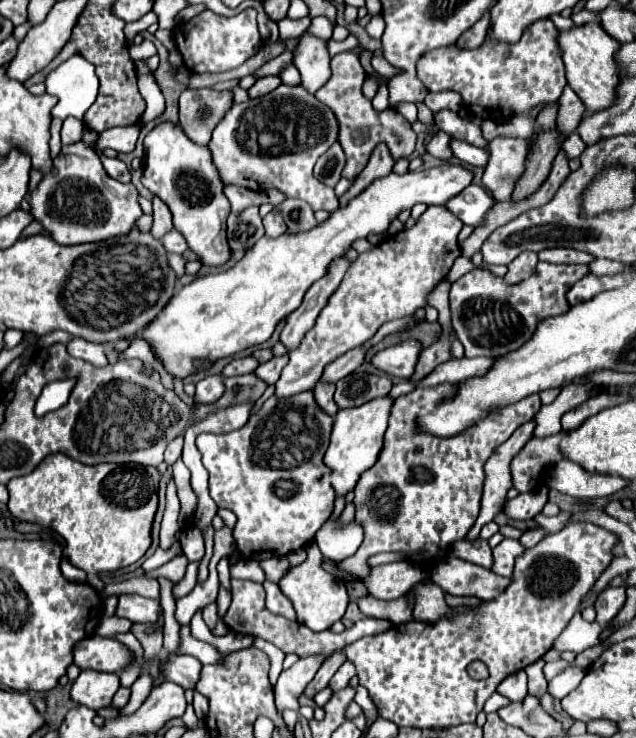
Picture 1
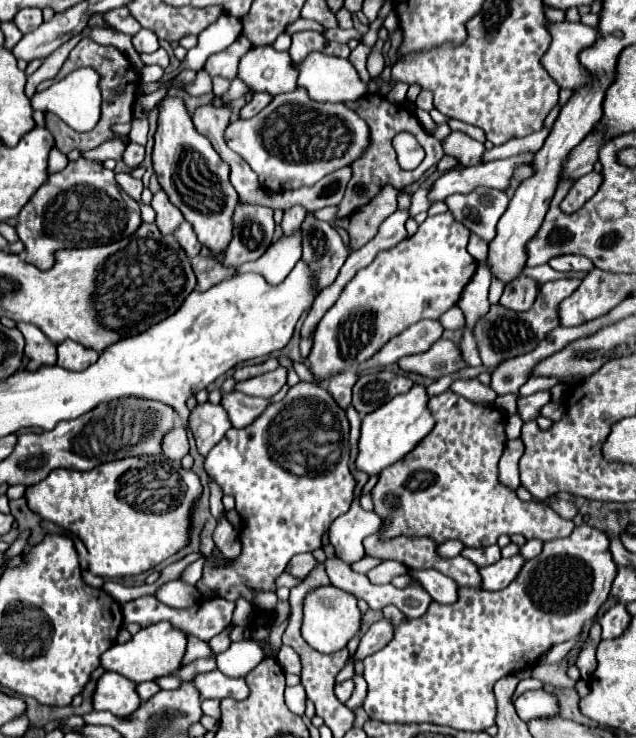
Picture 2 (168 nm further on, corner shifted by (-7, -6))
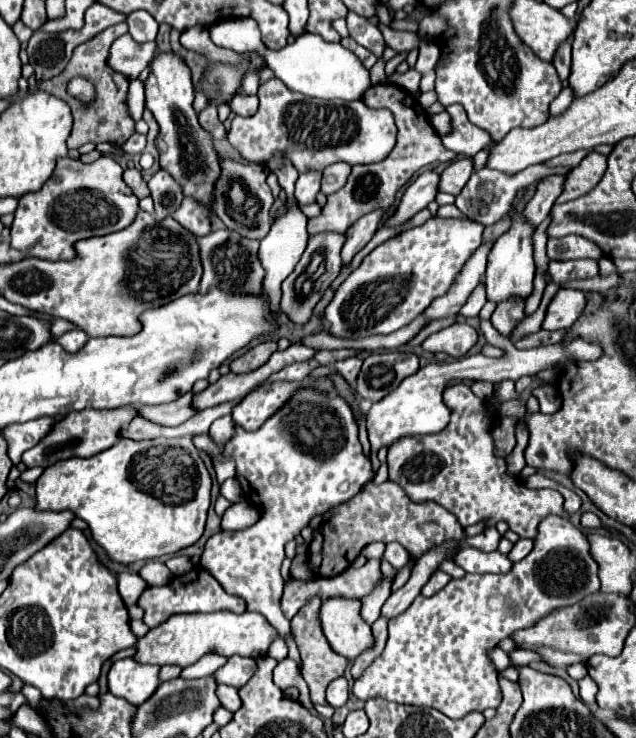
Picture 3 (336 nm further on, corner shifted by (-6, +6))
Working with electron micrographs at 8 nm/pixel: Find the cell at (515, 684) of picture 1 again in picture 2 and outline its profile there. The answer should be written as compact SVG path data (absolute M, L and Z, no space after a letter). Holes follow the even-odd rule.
M527 690L515 700L517 714L523 722L535 718L553 718L559 716L559 702L557 696L547 690Z

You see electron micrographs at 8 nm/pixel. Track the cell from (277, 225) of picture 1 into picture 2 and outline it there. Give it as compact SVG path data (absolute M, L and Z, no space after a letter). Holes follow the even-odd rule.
M293 206L293 208L285 210L283 222L281 222L283 232L285 232L285 234L295 232L295 230L301 226L301 220L305 220L305 216L307 216L307 208L303 208L303 206Z

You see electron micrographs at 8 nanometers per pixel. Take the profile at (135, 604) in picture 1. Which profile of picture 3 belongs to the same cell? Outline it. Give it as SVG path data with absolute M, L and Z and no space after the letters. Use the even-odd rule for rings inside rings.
M200 566L192 568L190 572L186 572L182 576L182 584L166 584L166 586L148 586L142 596L138 598L138 606L144 610L144 624L154 628L160 622L164 622L168 616L172 614L182 614L182 612L218 612L218 610L230 610L230 612L244 612L246 610L246 602L240 600L238 596L228 596L224 592L224 588L220 588L220 584L216 584L216 580L202 570Z

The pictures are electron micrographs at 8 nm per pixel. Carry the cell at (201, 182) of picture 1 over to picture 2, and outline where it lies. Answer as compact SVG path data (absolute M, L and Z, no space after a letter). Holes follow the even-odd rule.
M167 96L157 108L159 120L153 146L153 168L159 184L167 192L169 200L183 212L185 220L193 226L201 244L213 254L225 252L233 236L231 216L239 202L239 196L229 182L229 166L223 164L211 142L195 130L191 114L181 98Z

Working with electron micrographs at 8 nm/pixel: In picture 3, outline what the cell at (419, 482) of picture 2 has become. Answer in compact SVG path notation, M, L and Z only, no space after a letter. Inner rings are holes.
M466 384L448 386L448 388L444 390L444 398L446 398L446 406L452 410L452 418L450 418L448 426L446 426L442 432L438 432L438 434L428 434L428 436L416 436L416 438L402 438L400 442L396 442L396 444L392 444L392 446L388 448L388 478L390 478L392 482L400 484L400 488L404 488L404 492L406 492L408 496L412 496L414 502L428 502L428 500L430 500L430 502L436 502L436 504L444 506L448 512L452 512L454 516L458 516L458 522L460 522L462 526L486 522L486 528L492 528L492 526L496 526L496 522L504 520L504 522L508 522L510 530L514 530L520 538L534 538L536 532L538 532L538 524L540 524L546 516L556 514L556 516L568 518L568 512L566 512L564 506L562 506L562 496L560 496L560 492L556 492L556 490L546 490L546 488L544 488L544 490L530 490L520 478L508 476L508 464L506 464L506 460L504 460L504 458L498 458L496 452L494 452L494 438L492 438L494 416L486 410L486 402L484 402L484 400L480 400L478 396L474 396L472 390L470 390Z

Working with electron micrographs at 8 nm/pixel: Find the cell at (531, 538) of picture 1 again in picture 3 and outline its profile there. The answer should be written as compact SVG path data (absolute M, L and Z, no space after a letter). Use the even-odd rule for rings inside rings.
M520 538L516 544L514 544L514 548L510 550L510 560L512 562L518 562L518 560L522 560L530 550L534 548L534 542L530 540L530 538Z

